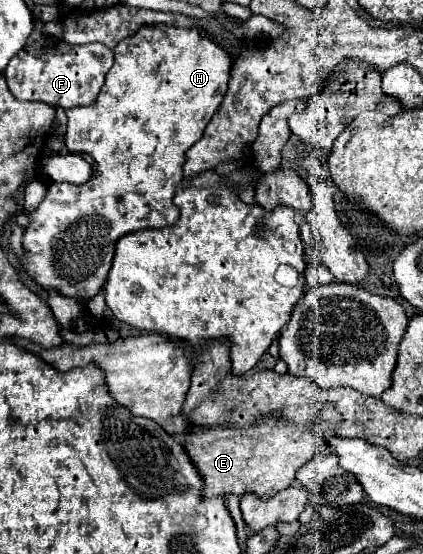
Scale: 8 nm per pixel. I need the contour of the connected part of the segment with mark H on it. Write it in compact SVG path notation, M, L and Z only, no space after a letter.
M146 26L146 30L140 30L138 34L134 34L132 38L124 38L116 48L114 48L114 64L108 70L106 78L104 78L104 86L100 88L98 98L90 104L90 106L78 106L74 110L68 110L68 130L66 130L66 148L70 152L86 152L92 156L94 160L94 174L90 176L90 180L86 184L50 184L46 190L44 200L38 204L36 210L28 212L28 226L24 228L24 238L22 238L22 248L24 248L24 260L22 266L26 270L26 274L44 290L54 290L60 296L66 298L74 298L74 300L90 300L94 298L106 282L108 270L112 266L112 258L114 258L114 250L116 250L116 242L118 238L122 238L124 234L136 232L140 228L164 228L164 226L174 226L180 218L180 210L174 206L172 198L176 194L176 186L182 182L182 166L186 160L186 152L190 146L194 146L208 122L212 120L212 116L218 112L226 90L228 90L228 78L230 78L230 66L232 66L232 56L218 46L212 40L206 40L200 36L198 28L178 28L178 26Z

